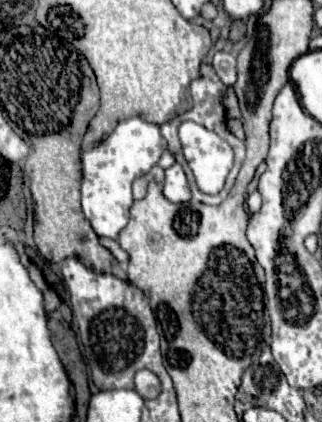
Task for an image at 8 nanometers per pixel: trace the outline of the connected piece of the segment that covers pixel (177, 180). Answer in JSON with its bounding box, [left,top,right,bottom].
[162,162,190,202]

